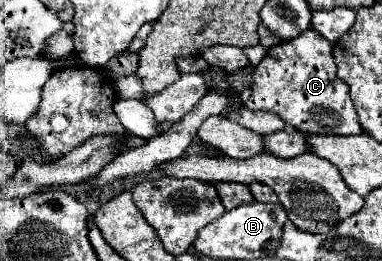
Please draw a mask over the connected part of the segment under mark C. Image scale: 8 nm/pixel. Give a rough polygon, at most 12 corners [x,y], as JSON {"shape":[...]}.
{"shape":[[332,43],[266,51],[248,109],[310,135],[362,135]]}

